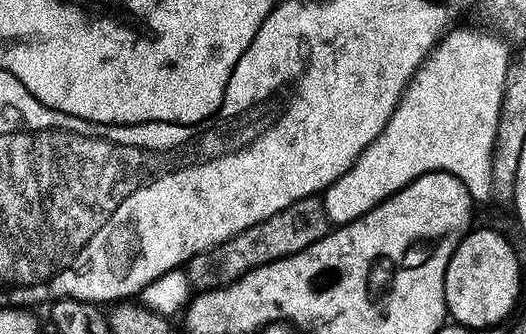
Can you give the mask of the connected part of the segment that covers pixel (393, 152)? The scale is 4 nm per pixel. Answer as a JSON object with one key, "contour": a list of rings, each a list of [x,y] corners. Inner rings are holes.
{"contour":[[[455,28],[444,33],[439,44],[432,49],[420,69],[409,80],[398,106],[390,114],[390,120],[378,134],[378,138],[374,138],[374,142],[370,142],[370,146],[362,150],[360,157],[352,163],[350,170],[346,170],[346,174],[342,174],[342,178],[324,189],[322,199],[329,225],[349,224],[362,218],[370,210],[374,210],[374,206],[378,206],[422,174],[431,172],[449,172],[456,176],[467,186],[477,205],[493,199],[492,155],[495,150],[495,136],[498,134],[503,86],[510,63],[509,45],[491,31],[475,32],[472,28]]]}

